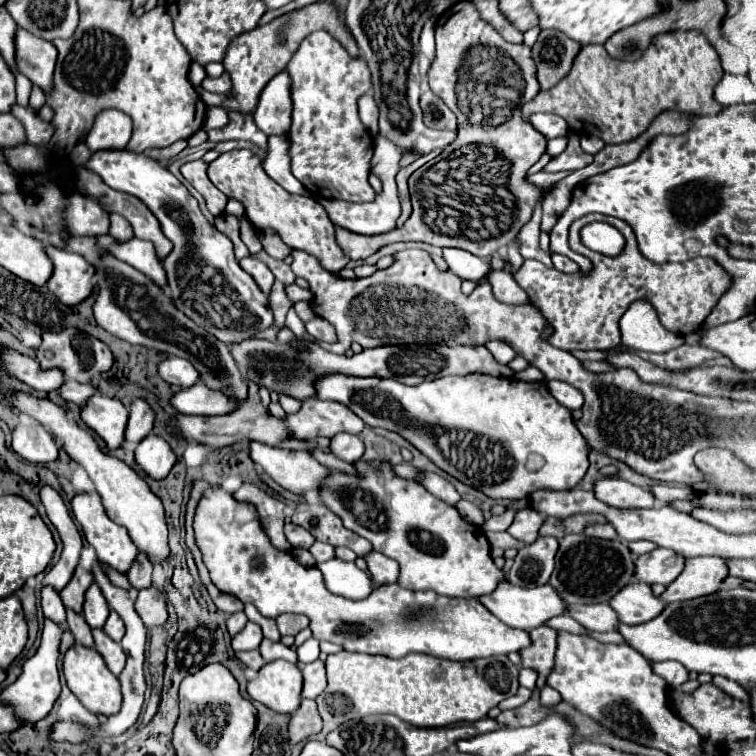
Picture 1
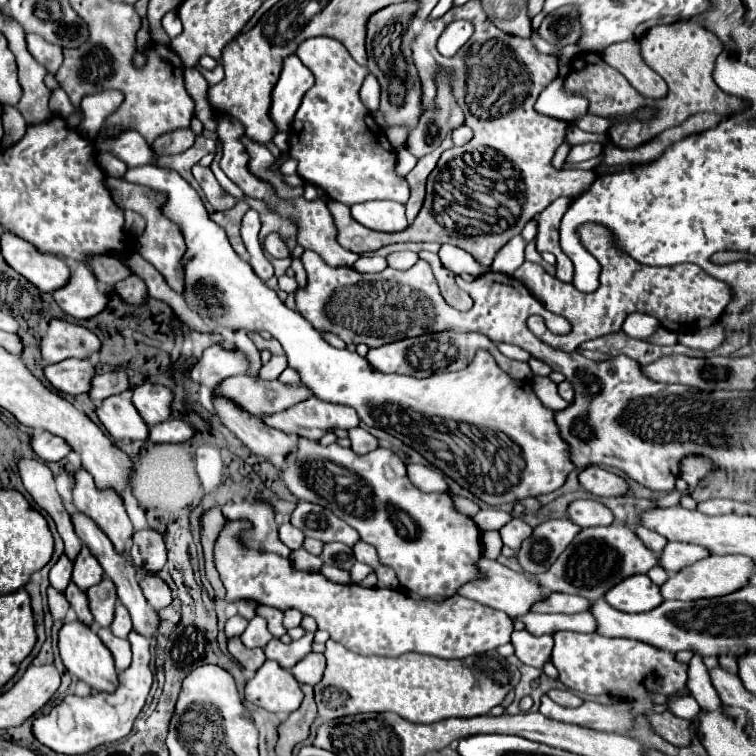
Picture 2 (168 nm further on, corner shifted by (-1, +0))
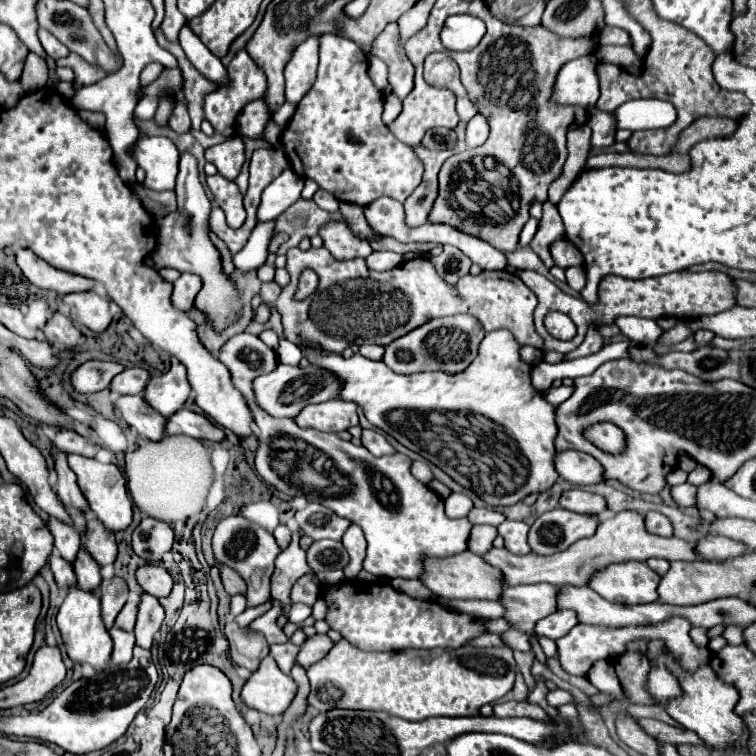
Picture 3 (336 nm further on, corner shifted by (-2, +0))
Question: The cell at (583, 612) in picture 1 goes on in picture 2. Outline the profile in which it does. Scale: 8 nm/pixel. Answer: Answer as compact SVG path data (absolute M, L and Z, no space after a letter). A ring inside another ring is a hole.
M551 593L545 601L533 605L531 611L537 611L537 613L567 613L567 615L573 615L573 613L583 613L583 611L589 611L591 609L591 603L579 595L565 595L565 593Z

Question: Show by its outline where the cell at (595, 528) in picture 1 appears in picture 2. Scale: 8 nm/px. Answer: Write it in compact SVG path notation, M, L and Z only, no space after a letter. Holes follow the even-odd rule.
M579 499L569 505L569 519L579 527L607 527L613 523L613 513L597 501Z

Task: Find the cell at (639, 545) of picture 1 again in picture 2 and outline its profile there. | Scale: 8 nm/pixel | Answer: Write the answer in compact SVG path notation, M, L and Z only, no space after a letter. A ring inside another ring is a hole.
M641 525L635 527L635 533L637 533L637 537L647 545L647 549L651 549L651 551L655 551L655 553L661 553L663 547L665 547L665 543L667 543L665 537L661 537L659 533L649 531L649 529L641 527Z

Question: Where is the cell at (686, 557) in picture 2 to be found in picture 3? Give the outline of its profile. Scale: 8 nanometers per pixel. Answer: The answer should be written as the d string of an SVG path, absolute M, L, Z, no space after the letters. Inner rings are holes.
M708 535L704 539L698 541L696 545L696 551L706 559L734 559L736 555L732 553L738 553L738 555L744 555L748 551L746 545L740 545L738 541L732 541L730 537L720 537L720 535Z

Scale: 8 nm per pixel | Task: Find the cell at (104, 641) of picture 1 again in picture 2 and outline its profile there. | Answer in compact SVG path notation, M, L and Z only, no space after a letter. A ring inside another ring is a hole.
M99 629L99 639L103 641L103 645L113 653L115 659L115 667L117 671L123 671L129 667L131 663L131 649L129 649L129 641L127 639L119 639L111 633L111 629Z

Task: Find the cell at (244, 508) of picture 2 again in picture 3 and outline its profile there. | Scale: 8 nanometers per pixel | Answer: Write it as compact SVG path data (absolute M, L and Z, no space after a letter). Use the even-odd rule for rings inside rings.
M232 515L222 519L216 525L214 537L212 537L212 549L214 557L220 565L228 565L234 569L248 585L248 607L256 607L268 601L270 597L270 573L274 571L274 559L280 553L280 547L276 545L276 539L266 529L250 523L242 515Z

